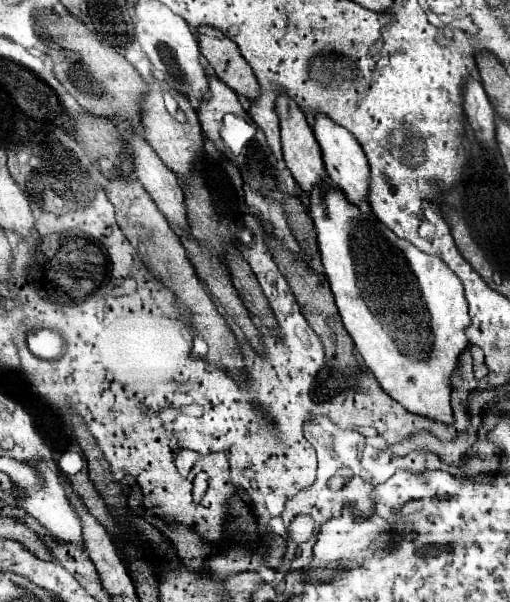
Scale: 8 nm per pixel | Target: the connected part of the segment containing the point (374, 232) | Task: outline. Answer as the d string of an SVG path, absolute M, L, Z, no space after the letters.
M314 185L312 191L310 191L310 215L312 215L312 221L314 221L314 227L316 227L316 233L318 233L318 251L320 251L320 257L322 257L322 265L324 265L324 273L328 277L328 283L330 283L330 289L332 289L332 295L336 299L336 307L340 311L340 317L342 317L342 323L346 327L346 331L350 333L352 341L354 341L354 347L356 351L360 353L364 365L368 367L368 371L376 377L376 381L380 383L380 387L394 399L398 401L404 409L408 409L410 413L418 413L418 415L426 415L430 419L436 419L436 421L442 421L442 423L450 423L452 419L452 407L450 407L450 375L458 363L458 357L460 353L468 347L468 339L464 335L464 329L470 325L470 317L468 317L468 303L464 299L464 287L462 287L462 281L454 275L454 271L450 271L450 267L438 259L436 255L426 255L422 253L418 247L414 247L410 241L406 239L400 239L394 231L386 229L382 225L382 221L378 217L364 217L360 207L350 203L346 199L346 195L338 189L338 187L328 187L328 191L320 189L320 185Z

